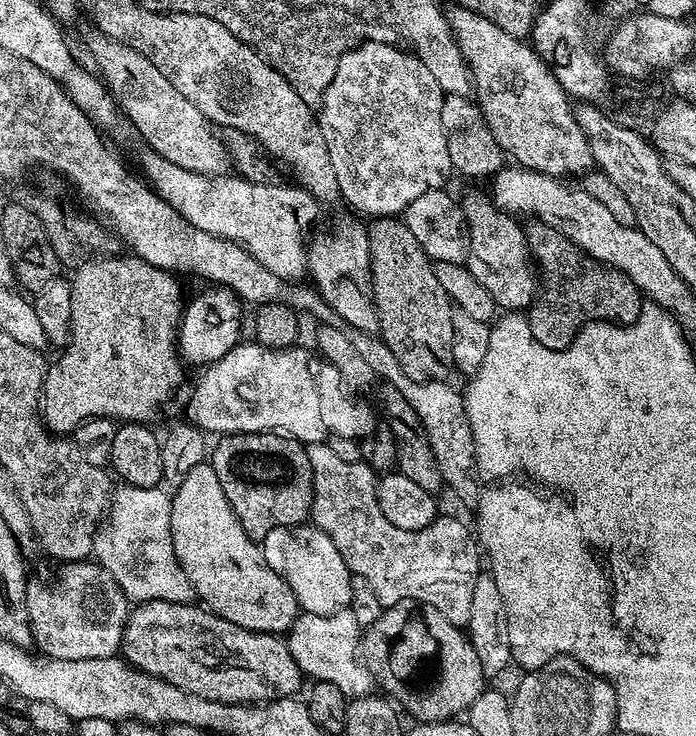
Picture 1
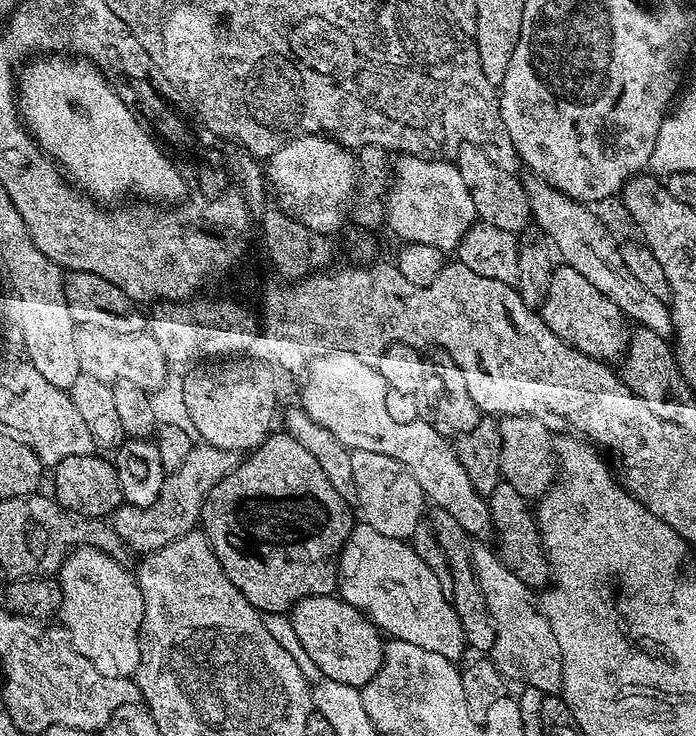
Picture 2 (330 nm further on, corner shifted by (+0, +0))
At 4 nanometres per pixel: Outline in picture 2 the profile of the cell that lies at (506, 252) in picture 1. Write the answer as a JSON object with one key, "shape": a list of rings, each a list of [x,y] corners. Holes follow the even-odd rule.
{"shape":[[[567,266],[553,267],[550,286],[538,315],[544,319],[546,326],[550,326],[550,330],[554,330],[554,334],[558,334],[558,338],[562,338],[562,342],[590,358],[613,362],[625,355],[630,335],[629,321],[606,294],[578,274],[577,270]]]}

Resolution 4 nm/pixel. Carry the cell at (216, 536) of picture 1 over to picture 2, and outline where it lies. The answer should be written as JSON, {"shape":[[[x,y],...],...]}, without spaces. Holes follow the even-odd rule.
{"shape":[[[339,595],[307,596],[290,609],[290,619],[302,650],[334,682],[346,682],[346,686],[361,689],[378,674],[384,661],[385,637],[379,628],[354,606],[350,606]]]}

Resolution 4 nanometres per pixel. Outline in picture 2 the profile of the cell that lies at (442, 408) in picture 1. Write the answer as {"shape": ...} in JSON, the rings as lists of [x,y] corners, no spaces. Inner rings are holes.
{"shape":[[[501,482],[492,491],[492,495],[487,497],[487,502],[492,519],[492,532],[500,543],[500,548],[498,547],[500,560],[511,572],[518,574],[518,578],[522,578],[522,582],[526,582],[529,588],[543,589],[549,583],[550,569],[544,547],[540,545],[540,531],[536,529],[536,518],[529,501],[522,494],[518,494],[514,486]]]}

